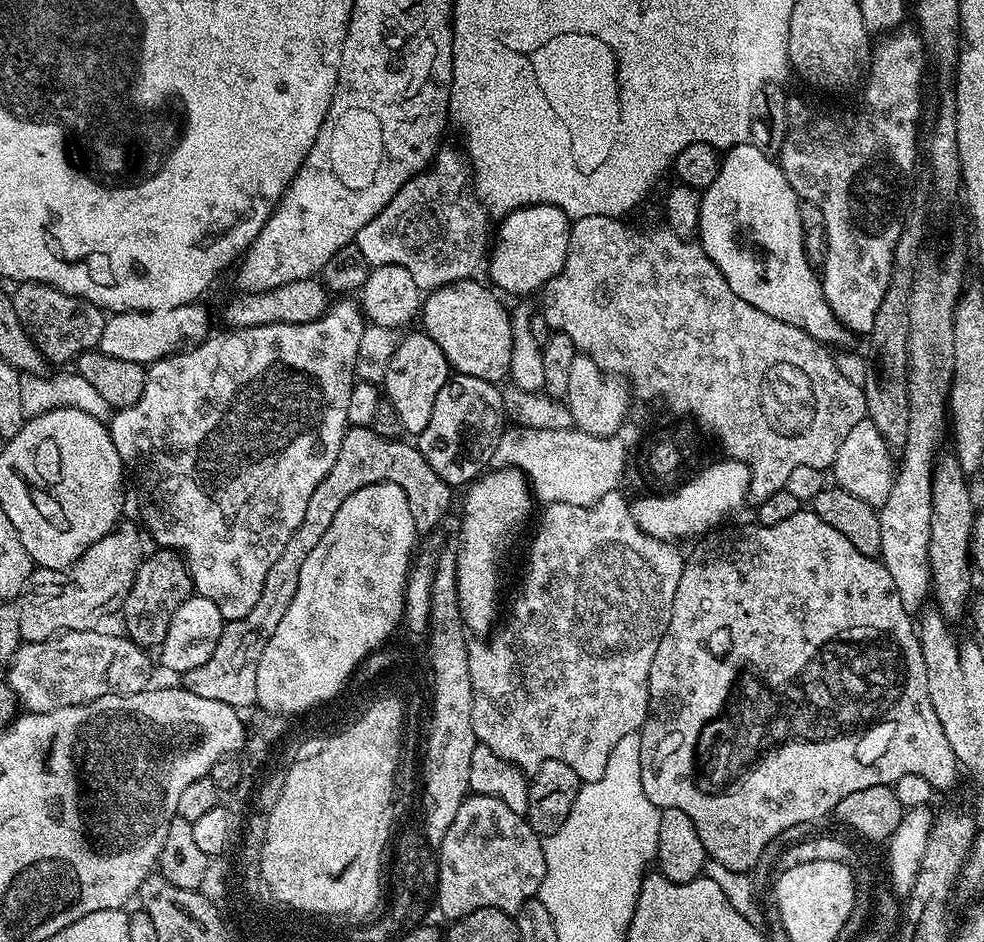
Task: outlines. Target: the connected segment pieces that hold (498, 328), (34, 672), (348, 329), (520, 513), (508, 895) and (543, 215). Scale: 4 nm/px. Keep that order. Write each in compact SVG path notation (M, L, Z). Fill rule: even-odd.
M469 278L431 289L422 300L422 328L438 342L438 350L446 354L453 373L500 382L511 366L510 312L500 305L500 296L487 283L478 281Z
M89 630L87 632L62 632L52 637L51 640L43 640L42 642L34 642L33 644L24 642L21 643L20 648L12 656L10 663L7 665L8 677L6 683L11 688L12 693L16 695L17 701L21 705L24 704L29 713L34 712L53 712L56 708L65 708L66 706L78 706L79 704L89 704L103 696L125 696L126 694L134 694L135 692L142 692L149 687L150 680L148 675L152 672L152 664L148 661L149 653L141 648L139 644L128 639L127 635L119 634L115 636L112 632L104 632L105 630Z
M340 298L331 305L327 312L314 321L301 324L268 324L249 328L233 328L223 330L215 336L209 335L195 346L173 352L171 356L155 360L147 365L146 386L142 386L142 396L134 406L126 406L115 413L110 420L110 431L114 450L118 450L118 458L122 458L125 469L129 473L136 472L136 492L140 495L140 516L144 519L143 527L157 541L161 548L170 548L180 553L192 576L195 595L210 598L214 606L222 614L225 622L241 620L250 614L254 602L262 598L262 585L270 566L282 554L286 542L290 542L290 534L298 530L302 517L306 514L306 505L310 503L314 489L330 466L334 466L334 458L338 458L338 446L342 446L342 438L349 427L346 418L346 406L350 399L350 390L356 383L356 355L358 342L362 342L362 330L366 321L362 309L355 299Z
M496 466L491 470L467 485L464 513L460 516L460 544L456 548L460 617L469 633L476 632L472 634L491 633L497 623L496 583L500 580L500 559L507 554L512 539L527 526L528 519L529 524L533 519L534 496L527 475L511 466Z
M470 794L465 798L462 806L458 806L458 814L454 814L454 822L450 822L450 830L446 830L446 838L442 838L442 842L438 846L438 857L439 876L436 879L434 904L436 902L437 906L440 907L441 914L445 916L448 922L461 919L464 915L468 915L474 910L480 910L483 907L496 907L498 910L514 914L527 900L533 899L539 893L542 878L546 874L546 858L544 857L542 837L534 832L524 816L514 814L514 810L510 810L510 806L506 806L506 802L502 802L493 796Z
M531 204L508 212L499 224L488 256L489 281L499 291L510 294L528 294L543 289L564 265L566 250L569 249L569 216L560 207Z

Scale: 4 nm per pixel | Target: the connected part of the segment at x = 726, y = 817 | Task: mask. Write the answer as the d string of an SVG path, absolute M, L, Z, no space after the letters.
M810 510L795 512L792 517L786 518L786 522L778 522L778 526L762 526L755 522L749 522L745 528L728 528L725 532L713 531L705 535L704 540L691 553L687 553L682 578L678 578L678 591L674 593L674 610L670 614L670 626L666 626L666 634L662 634L662 642L658 642L658 650L654 653L654 662L650 662L650 678L648 679L648 716L644 719L644 727L640 729L640 741L642 742L642 790L646 790L646 798L654 802L658 809L673 808L682 810L690 817L690 822L698 829L698 838L702 838L702 846L707 850L709 857L716 860L726 870L735 872L751 873L752 867L760 864L760 855L766 850L766 846L782 830L790 830L790 826L798 826L798 822L820 822L824 815L835 813L836 807L842 798L857 793L858 790L867 790L869 786L893 786L906 774L916 774L926 778L930 786L937 793L944 792L956 784L956 779L962 776L962 769L956 763L954 750L950 750L950 742L946 742L946 730L942 730L942 722L938 722L938 714L934 714L934 702L930 702L930 690L928 689L928 671L926 662L922 658L922 646L918 635L917 625L913 617L902 606L902 598L898 598L898 590L894 586L894 578L890 578L890 570L886 570L883 560L875 556L858 554L854 545L834 530L818 514Z

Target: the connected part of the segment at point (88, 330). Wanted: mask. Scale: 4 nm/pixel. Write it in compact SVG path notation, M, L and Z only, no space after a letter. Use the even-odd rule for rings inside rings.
M17 283L15 288L10 295L18 320L38 346L45 361L71 363L82 353L99 347L107 317L96 304L44 283Z

